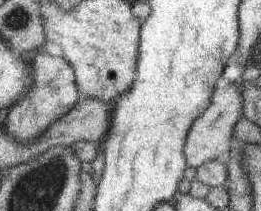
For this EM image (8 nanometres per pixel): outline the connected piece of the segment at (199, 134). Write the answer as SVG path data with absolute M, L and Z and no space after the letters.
M239 82L228 87L216 88L212 95L210 107L204 111L193 123L184 147L184 157L188 167L198 169L208 161L216 161L224 153L229 153L235 144L233 126L242 119L242 95L238 89Z

